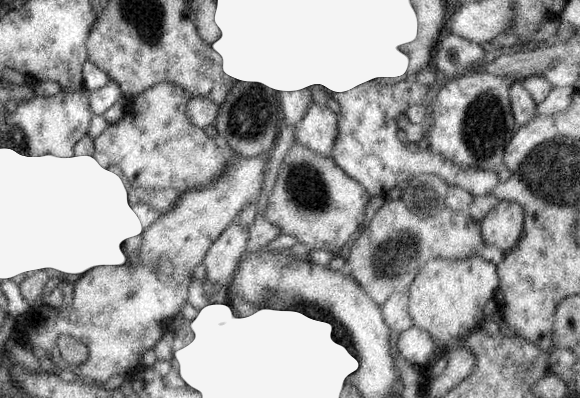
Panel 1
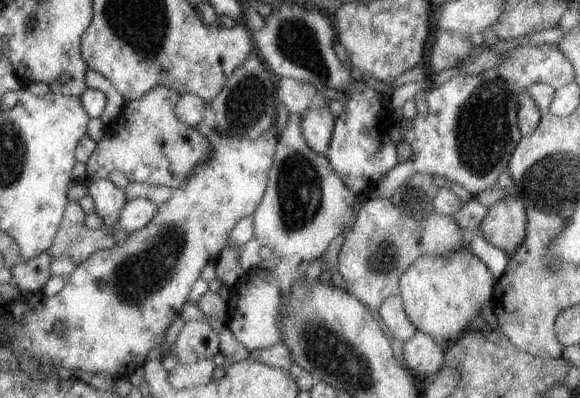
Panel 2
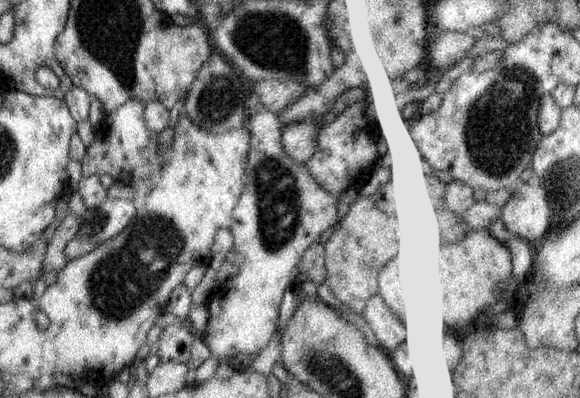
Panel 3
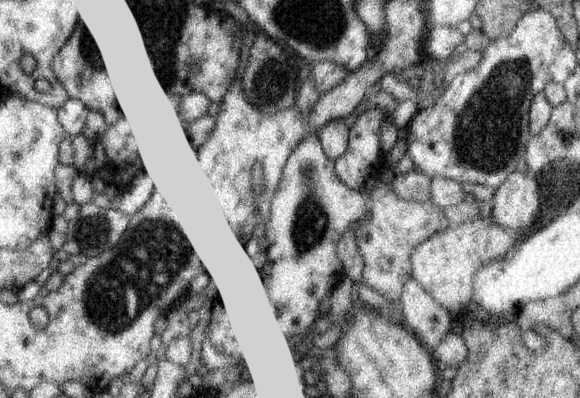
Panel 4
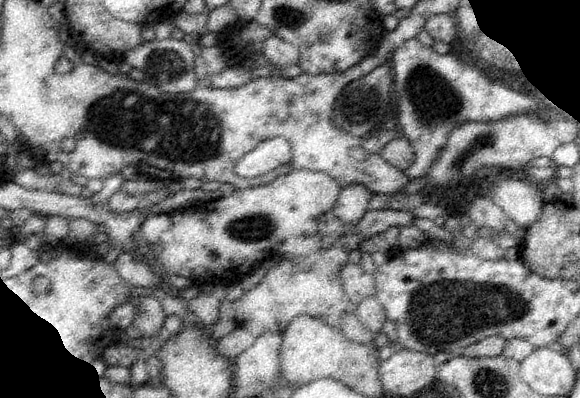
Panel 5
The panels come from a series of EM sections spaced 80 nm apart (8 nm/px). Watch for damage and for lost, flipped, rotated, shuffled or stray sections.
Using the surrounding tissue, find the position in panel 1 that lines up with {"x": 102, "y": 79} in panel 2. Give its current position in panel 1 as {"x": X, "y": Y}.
{"x": 103, "y": 81}

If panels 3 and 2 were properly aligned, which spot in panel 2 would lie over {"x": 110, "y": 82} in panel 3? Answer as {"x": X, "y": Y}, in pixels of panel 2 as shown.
{"x": 132, "y": 79}

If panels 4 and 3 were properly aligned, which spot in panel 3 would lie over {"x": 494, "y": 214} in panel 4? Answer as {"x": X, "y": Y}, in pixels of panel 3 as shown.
{"x": 502, "y": 218}

